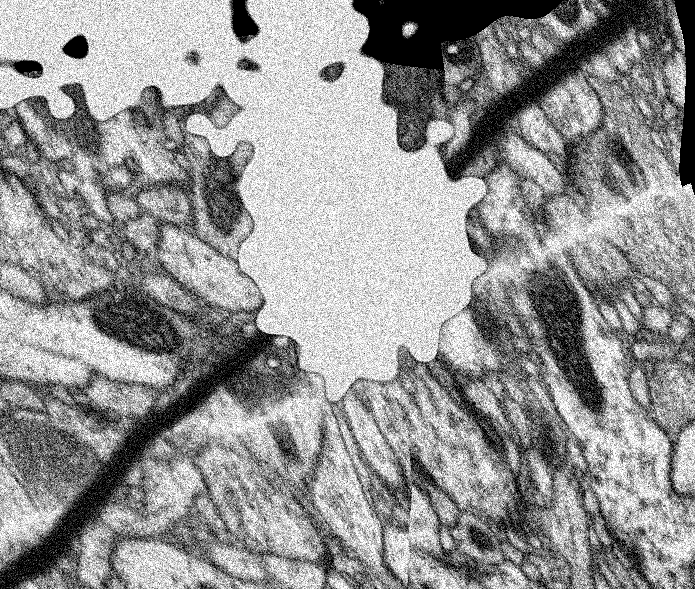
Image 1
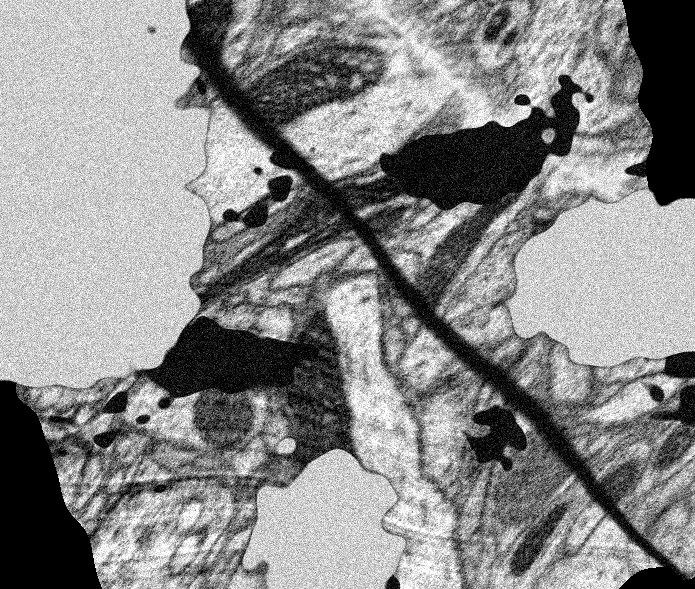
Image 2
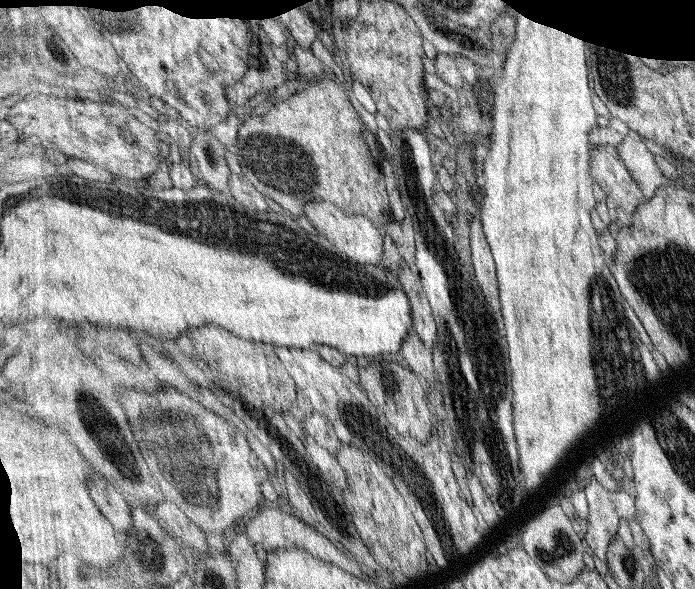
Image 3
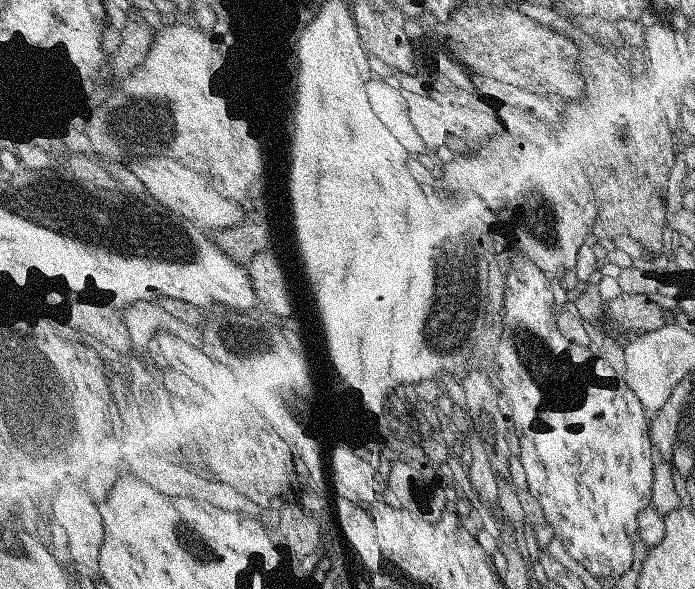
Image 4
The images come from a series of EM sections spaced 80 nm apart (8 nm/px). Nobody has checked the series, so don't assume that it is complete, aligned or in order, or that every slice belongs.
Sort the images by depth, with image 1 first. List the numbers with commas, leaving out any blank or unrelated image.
1, 4, 2, 3

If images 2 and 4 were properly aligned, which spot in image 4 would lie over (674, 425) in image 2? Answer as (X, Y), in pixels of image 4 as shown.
(29, 539)

